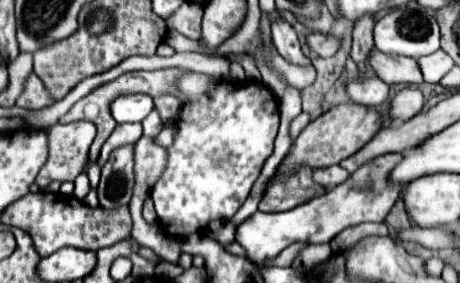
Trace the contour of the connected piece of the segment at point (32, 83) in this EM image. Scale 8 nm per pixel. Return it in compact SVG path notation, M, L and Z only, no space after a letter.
M29 74L29 78L27 78L27 82L25 82L25 90L23 90L23 94L19 96L19 100L17 100L17 106L21 106L21 108L29 108L29 102L33 104L31 108L45 108L45 106L51 106L53 102L55 102L55 98L47 92L47 88L45 88L45 84L39 80L39 76L35 76L35 74Z

